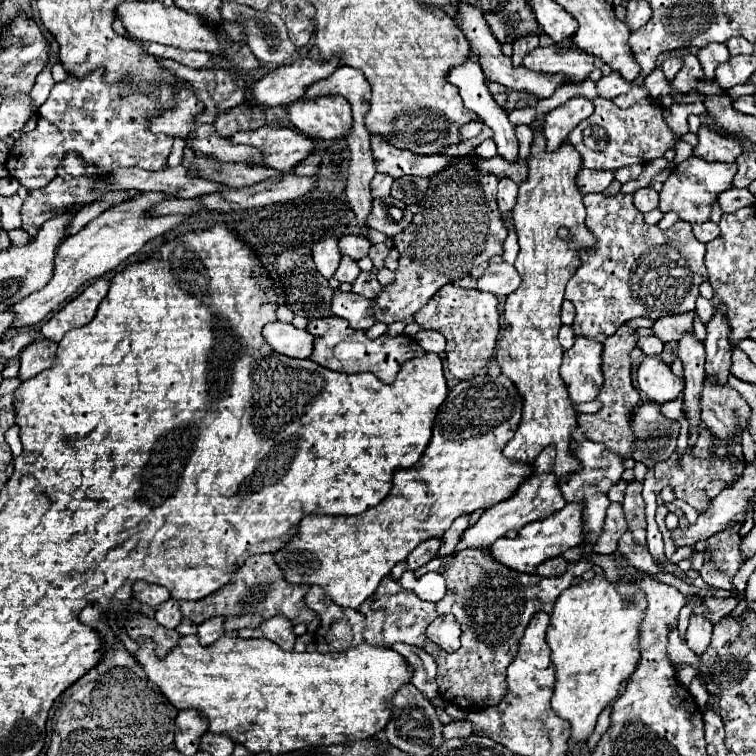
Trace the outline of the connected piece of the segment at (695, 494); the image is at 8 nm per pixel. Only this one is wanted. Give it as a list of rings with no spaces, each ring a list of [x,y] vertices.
[[[700,422],[696,446],[688,446],[682,456],[678,456],[678,452],[674,452],[666,462],[658,462],[658,466],[654,466],[656,492],[660,492],[664,486],[672,486],[676,498],[688,502],[692,508],[702,512],[710,504],[710,498],[706,496],[706,486],[712,480],[720,480],[720,482],[726,482],[726,486],[732,486],[742,476],[744,468],[746,468],[746,458],[742,454],[742,444],[736,442],[736,438],[718,442],[718,438],[714,438],[714,434],[710,434],[708,426],[704,422]]]

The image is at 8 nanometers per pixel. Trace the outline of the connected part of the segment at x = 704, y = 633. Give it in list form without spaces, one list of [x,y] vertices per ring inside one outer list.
[[[700,600],[698,606],[694,608],[694,614],[690,616],[690,624],[686,630],[686,644],[692,652],[696,652],[700,656],[706,652],[710,638],[712,638],[712,622],[708,622],[704,618],[704,608],[702,608],[702,600]]]

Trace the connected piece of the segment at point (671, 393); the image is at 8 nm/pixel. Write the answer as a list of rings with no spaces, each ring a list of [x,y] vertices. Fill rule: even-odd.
[[[646,356],[636,372],[640,392],[656,402],[664,404],[674,400],[682,392],[682,380],[670,372],[670,366],[664,364],[658,356]]]

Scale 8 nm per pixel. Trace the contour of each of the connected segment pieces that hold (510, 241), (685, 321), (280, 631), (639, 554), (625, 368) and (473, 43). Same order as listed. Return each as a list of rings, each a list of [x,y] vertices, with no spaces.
[[[510,212],[510,218],[506,218],[506,222],[510,222],[510,226],[508,226],[508,238],[504,242],[504,254],[502,254],[502,258],[504,258],[504,262],[514,264],[516,256],[518,256],[518,238],[516,238],[516,230],[512,226],[512,212]]]
[[[694,312],[664,316],[664,318],[658,318],[658,320],[654,322],[652,332],[654,332],[654,336],[658,336],[662,342],[676,342],[678,338],[682,338],[684,332],[692,330],[692,320],[694,320]]]
[[[276,614],[270,620],[266,620],[258,628],[240,630],[238,636],[240,638],[268,638],[268,640],[276,642],[282,650],[292,650],[294,642],[296,642],[296,634],[294,634],[292,622],[286,622],[286,618],[282,618],[280,614]]]
[[[624,532],[624,534],[622,534],[622,538],[620,538],[620,542],[618,542],[618,548],[620,548],[622,554],[628,556],[628,562],[630,562],[632,566],[636,566],[638,570],[648,572],[648,574],[660,574],[660,572],[664,572],[664,568],[658,566],[658,564],[652,560],[648,548],[646,548],[646,546],[638,546],[638,544],[634,542],[634,538],[632,538],[630,532]]]
[[[620,326],[616,330],[616,334],[612,334],[610,338],[606,338],[604,342],[604,352],[602,352],[602,374],[604,374],[604,384],[596,396],[596,400],[602,402],[602,408],[596,414],[578,414],[578,424],[584,430],[586,436],[590,436],[592,442],[600,442],[604,444],[610,452],[618,454],[618,456],[632,456],[634,448],[636,448],[636,438],[632,432],[632,412],[638,404],[642,404],[638,392],[632,386],[632,360],[630,360],[630,352],[636,348],[636,338],[634,338],[634,330],[628,326]]]
[[[458,2],[454,6],[454,20],[458,22],[458,28],[462,30],[462,34],[466,36],[466,40],[470,42],[470,52],[476,58],[476,62],[482,66],[482,70],[484,70],[484,74],[486,74],[486,78],[490,82],[500,82],[500,84],[504,84],[506,88],[512,88],[512,90],[526,90],[526,92],[536,94],[538,98],[548,98],[560,84],[566,82],[560,74],[554,74],[554,76],[552,74],[538,74],[538,72],[526,70],[524,66],[514,68],[512,60],[502,54],[500,44],[496,42],[496,38],[488,30],[488,24],[486,24],[480,8],[476,8],[476,6],[468,4],[468,2]]]

